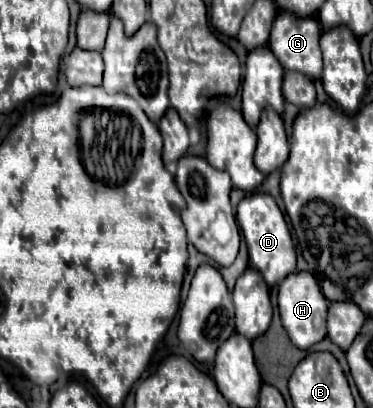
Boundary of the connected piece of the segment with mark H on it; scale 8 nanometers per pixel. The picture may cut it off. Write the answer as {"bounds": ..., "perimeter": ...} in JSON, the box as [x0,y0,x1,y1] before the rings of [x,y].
{"bounds":[278,273,328,351],"perimeter":[[[292,273],[280,283],[278,291],[278,309],[282,317],[282,325],[290,337],[290,341],[306,351],[314,343],[322,341],[326,337],[326,311],[328,311],[328,301],[320,293],[320,287],[316,285],[316,279],[310,273]]]}

